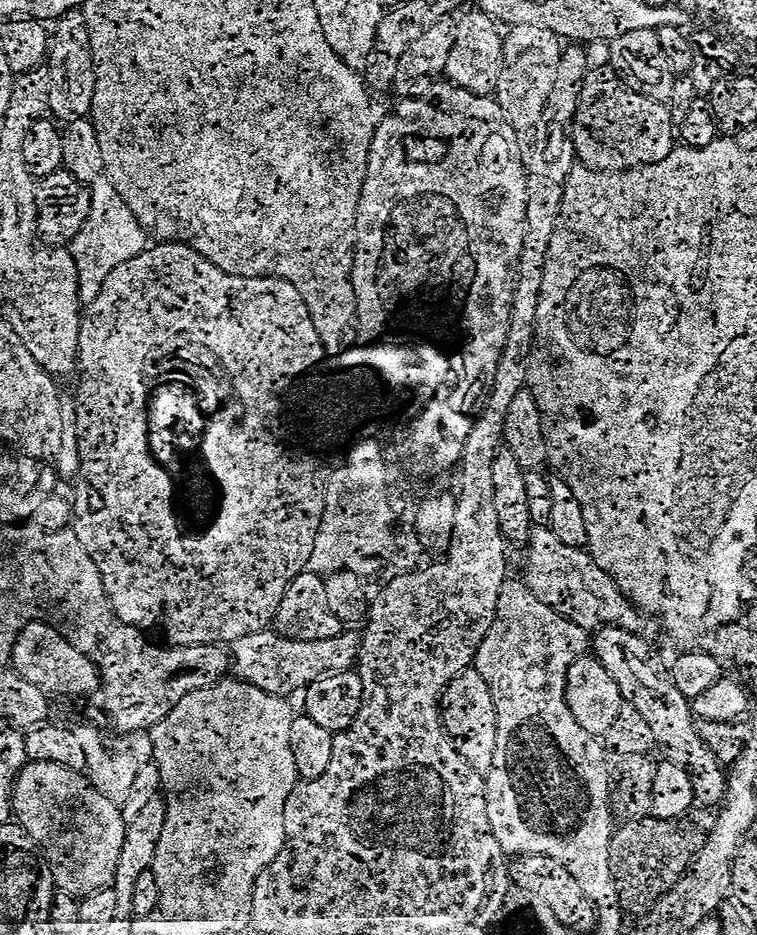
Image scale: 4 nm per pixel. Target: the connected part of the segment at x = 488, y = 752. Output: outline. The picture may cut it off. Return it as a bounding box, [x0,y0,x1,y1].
[442,670,502,774]

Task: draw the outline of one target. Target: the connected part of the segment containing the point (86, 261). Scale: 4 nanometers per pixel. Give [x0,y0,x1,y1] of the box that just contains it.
[70,178,150,306]

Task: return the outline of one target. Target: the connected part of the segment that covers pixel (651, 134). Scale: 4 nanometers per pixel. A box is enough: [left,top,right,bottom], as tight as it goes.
[572,68,674,172]

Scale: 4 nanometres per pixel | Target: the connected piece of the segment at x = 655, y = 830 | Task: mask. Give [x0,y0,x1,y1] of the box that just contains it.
[609,815,706,918]

